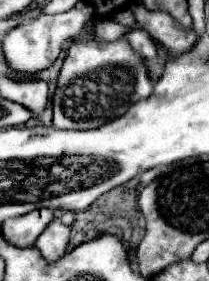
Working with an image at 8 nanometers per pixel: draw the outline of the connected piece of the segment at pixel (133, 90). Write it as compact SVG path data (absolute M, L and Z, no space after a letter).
M94 35L80 37L68 47L58 75L58 87L52 97L52 125L56 129L92 129L116 119L132 103L152 93L154 81L148 75L144 57L122 37L116 41L98 41Z

